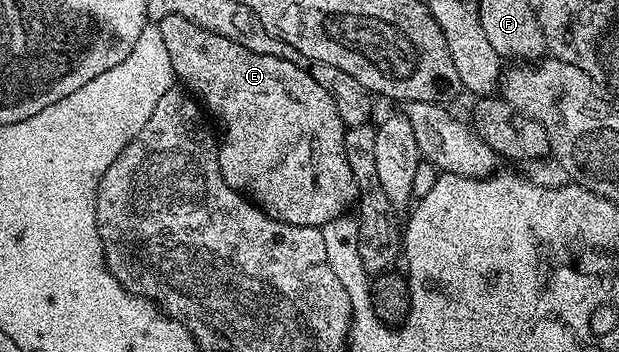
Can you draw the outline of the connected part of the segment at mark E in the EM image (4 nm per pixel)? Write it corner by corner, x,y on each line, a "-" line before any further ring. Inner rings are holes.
168,16
159,21
159,26
170,53
173,77
179,83
181,80
185,84
181,85
209,113
216,115
215,123
222,137
218,144
218,166
222,178
234,191
247,196
278,222
319,229
345,215
348,207
357,203
354,170
350,170
350,162
346,162
346,125
338,114
334,98
307,68
299,68
294,62
270,54
254,54
254,50
246,50
246,46
238,46
238,42
230,42
230,38
222,38
222,34
214,34
181,16

